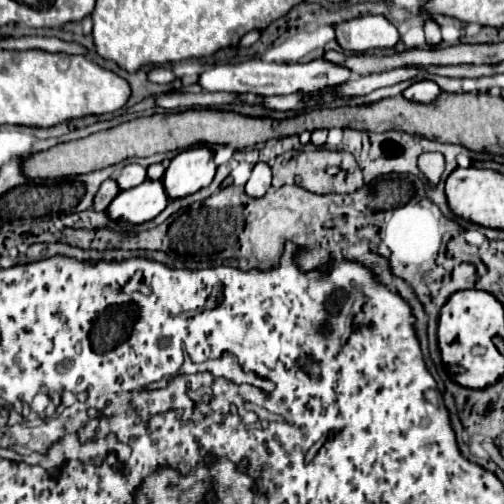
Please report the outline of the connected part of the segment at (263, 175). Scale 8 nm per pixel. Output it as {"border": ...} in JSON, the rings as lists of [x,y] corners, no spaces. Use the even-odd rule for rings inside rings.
{"border":[[[258,162],[252,170],[250,180],[246,182],[246,194],[260,198],[266,194],[266,190],[270,188],[270,180],[272,180],[272,172],[270,166],[266,162]]]}

